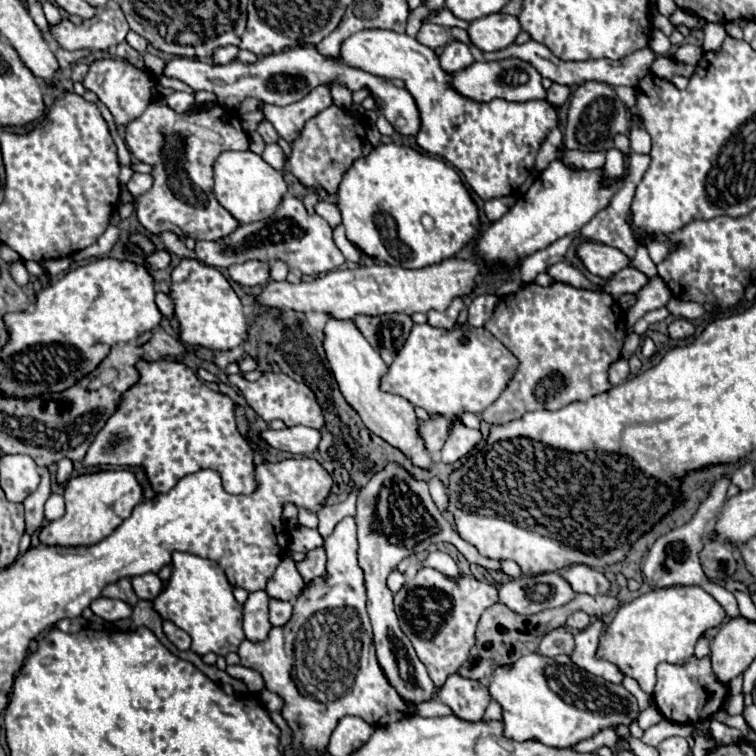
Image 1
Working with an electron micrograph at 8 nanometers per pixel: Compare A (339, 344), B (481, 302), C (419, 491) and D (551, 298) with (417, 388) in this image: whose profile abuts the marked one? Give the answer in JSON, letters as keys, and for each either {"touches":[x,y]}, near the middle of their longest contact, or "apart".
{"A":{"touches":[393,393]},"B":{"touches":[474,327]},"C":"apart","D":{"touches":[515,368]}}

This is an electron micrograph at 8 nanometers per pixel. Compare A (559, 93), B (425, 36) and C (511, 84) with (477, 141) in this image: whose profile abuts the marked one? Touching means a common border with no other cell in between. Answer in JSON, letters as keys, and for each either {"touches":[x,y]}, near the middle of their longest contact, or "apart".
{"A":{"touches":[549,102]},"B":{"touches":[425,45]},"C":{"touches":[492,99]}}

